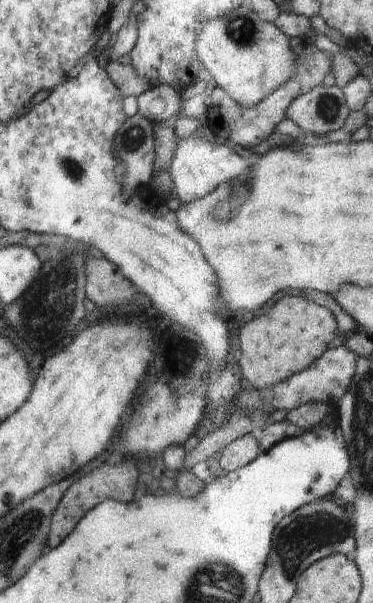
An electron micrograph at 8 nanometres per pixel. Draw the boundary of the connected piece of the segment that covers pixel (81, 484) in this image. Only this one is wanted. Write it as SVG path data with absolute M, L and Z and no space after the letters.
M130 457L125 458L122 462L111 465L102 465L94 468L91 472L77 479L76 482L67 490L52 518L52 534L49 537L50 548L59 546L63 539L76 528L77 523L83 518L83 515L103 500L113 499L124 503L133 500L135 488L137 488L137 466Z

